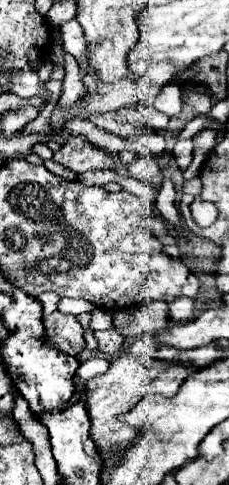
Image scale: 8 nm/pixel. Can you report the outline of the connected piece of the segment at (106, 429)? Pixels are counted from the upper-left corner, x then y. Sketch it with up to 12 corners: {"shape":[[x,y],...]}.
{"shape":[[121,354],[101,376],[77,380],[99,452],[137,436],[121,424],[145,394],[167,398],[195,372]]}

